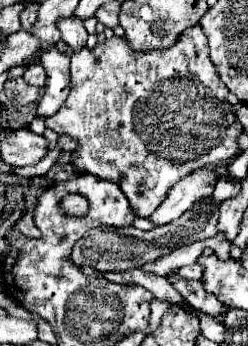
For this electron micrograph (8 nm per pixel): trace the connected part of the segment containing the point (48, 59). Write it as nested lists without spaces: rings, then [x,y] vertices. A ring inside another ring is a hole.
[[[49,49],[41,55],[41,65],[45,67],[47,81],[41,103],[37,107],[37,117],[47,119],[57,113],[69,93],[69,57],[63,57],[55,49]]]

